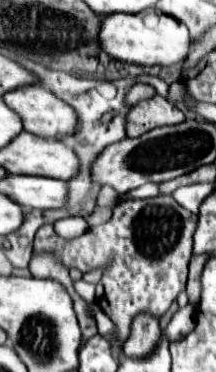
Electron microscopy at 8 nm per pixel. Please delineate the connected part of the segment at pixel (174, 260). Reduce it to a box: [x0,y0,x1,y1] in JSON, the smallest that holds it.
[34,195,198,341]

